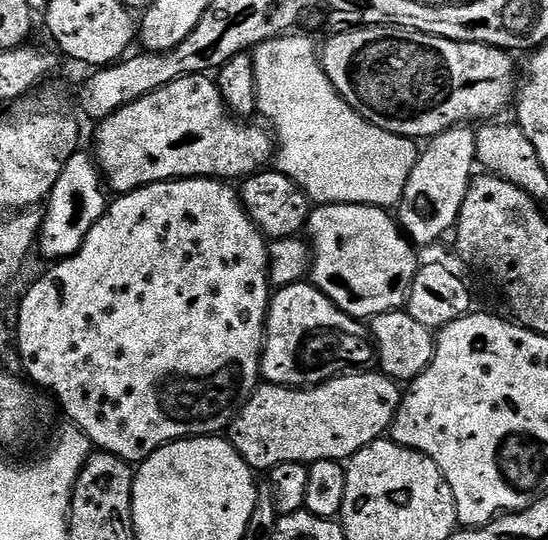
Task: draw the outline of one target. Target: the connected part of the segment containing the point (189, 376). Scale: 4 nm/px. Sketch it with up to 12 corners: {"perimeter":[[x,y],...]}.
{"perimeter":[[238,190],[118,196],[19,303],[26,378],[132,465],[261,383]]}

